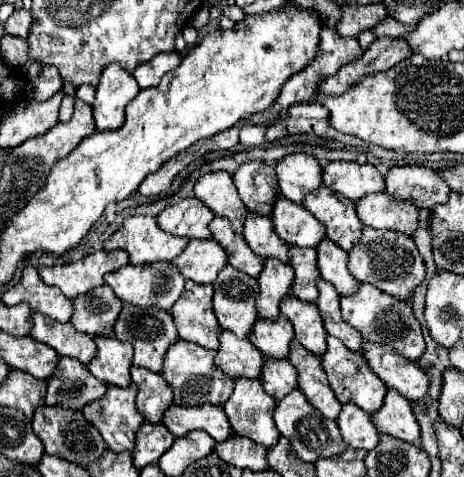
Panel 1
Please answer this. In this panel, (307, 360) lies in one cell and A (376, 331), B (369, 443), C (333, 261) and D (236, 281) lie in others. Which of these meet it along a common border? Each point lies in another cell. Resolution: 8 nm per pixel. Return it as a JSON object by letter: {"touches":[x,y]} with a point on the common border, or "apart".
{"A":"apart","B":{"touches":[339,411]},"C":"apart","D":"apart"}

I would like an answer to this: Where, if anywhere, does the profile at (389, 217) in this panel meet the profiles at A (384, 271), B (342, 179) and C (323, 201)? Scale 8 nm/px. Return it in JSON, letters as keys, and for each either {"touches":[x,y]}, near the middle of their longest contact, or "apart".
{"A":{"touches":[388,229]},"B":{"touches":[368,193]},"C":{"touches":[356,215]}}

